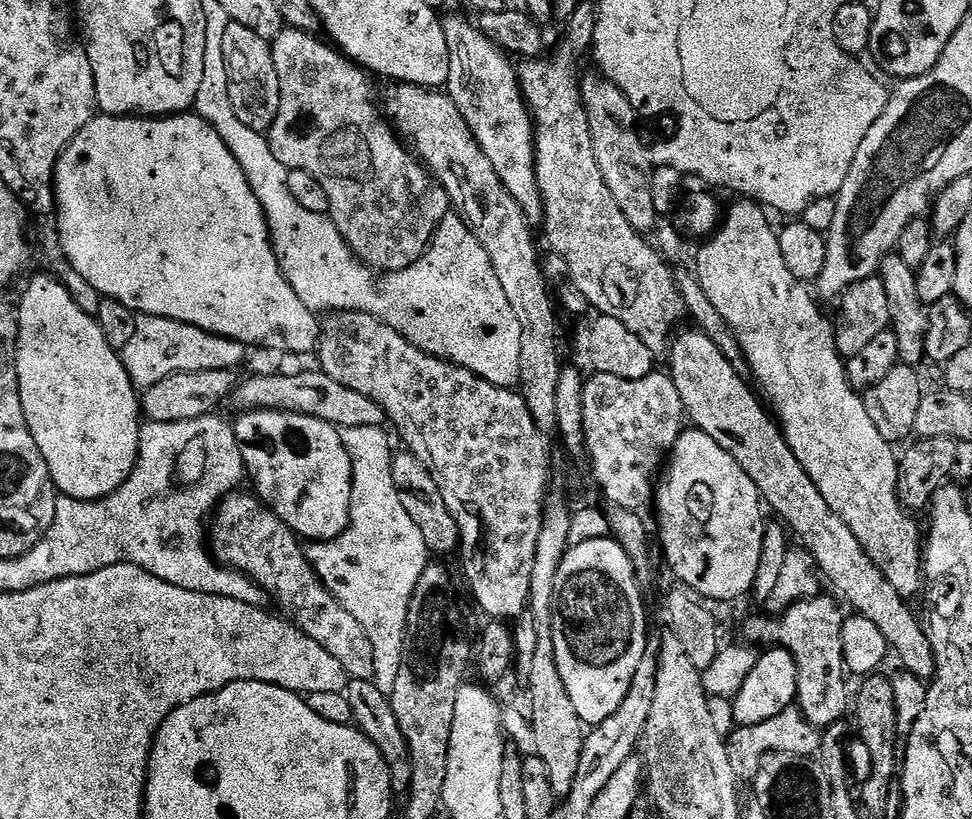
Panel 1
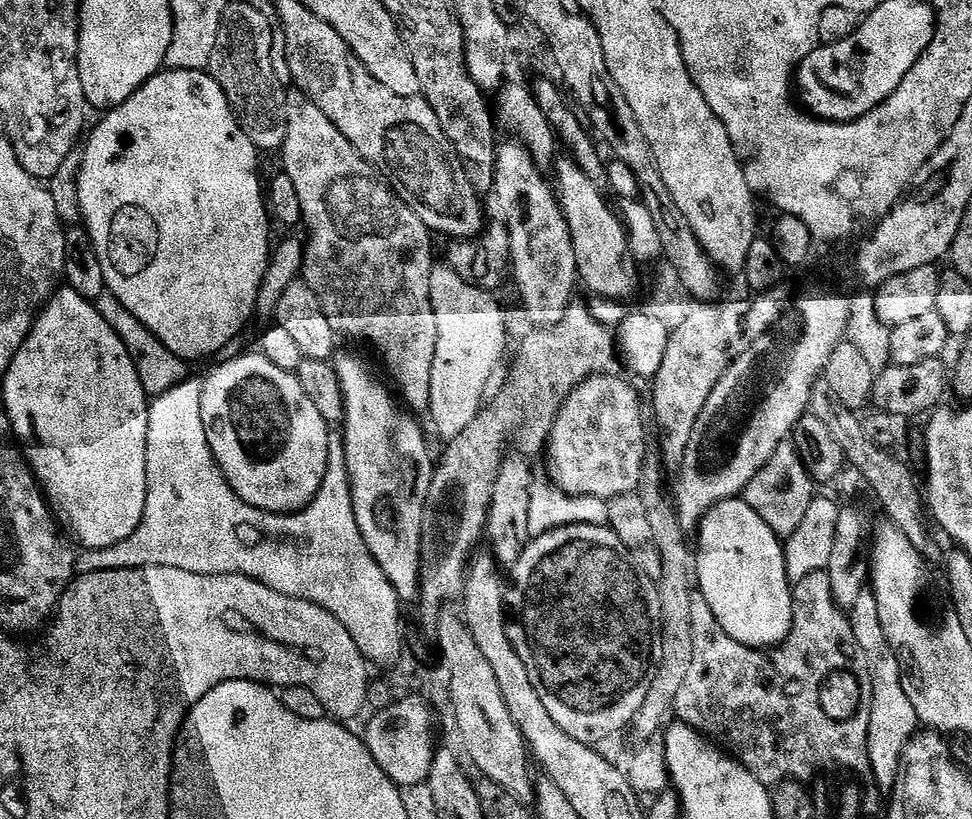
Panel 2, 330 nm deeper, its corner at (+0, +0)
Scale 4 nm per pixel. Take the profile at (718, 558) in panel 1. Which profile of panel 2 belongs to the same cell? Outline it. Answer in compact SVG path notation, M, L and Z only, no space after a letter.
M742 498L723 500L714 505L712 509L704 515L703 520L700 521L698 525L698 533L699 532L700 545L696 544L694 548L697 558L698 590L704 595L706 602L710 602L710 610L718 622L718 626L722 626L724 633L730 638L734 638L734 642L745 644L747 648L771 650L783 644L792 629L792 593L794 588L788 579L788 571L786 570L786 562L784 561L784 544L782 543L781 537L776 536L774 530L770 530L770 526L766 526L766 522L762 522L762 518L758 518L756 511Z

